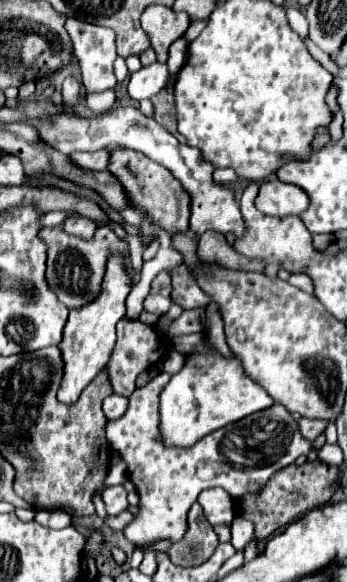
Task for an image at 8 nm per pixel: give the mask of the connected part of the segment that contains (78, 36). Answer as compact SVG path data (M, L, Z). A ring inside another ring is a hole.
M68 18L66 20L66 30L74 42L74 56L78 58L82 66L82 78L84 78L84 90L86 92L102 92L108 88L116 86L116 76L114 76L114 60L116 60L116 32L112 28L96 26L90 22L84 22L80 18Z

